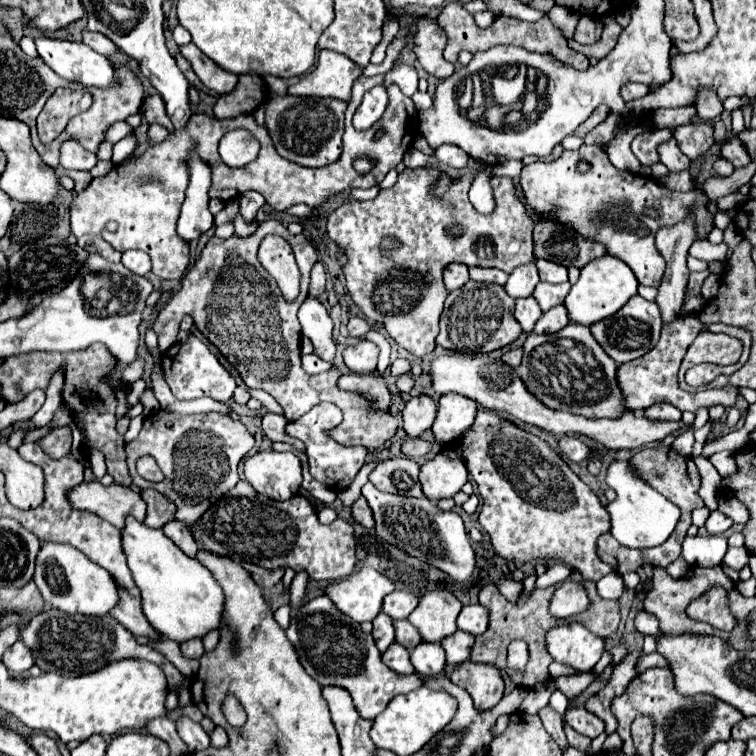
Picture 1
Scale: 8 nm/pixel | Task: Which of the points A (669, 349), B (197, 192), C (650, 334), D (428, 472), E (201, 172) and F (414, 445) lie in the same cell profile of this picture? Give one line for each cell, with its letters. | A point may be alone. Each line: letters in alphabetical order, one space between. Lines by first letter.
A
B E
C
D
F

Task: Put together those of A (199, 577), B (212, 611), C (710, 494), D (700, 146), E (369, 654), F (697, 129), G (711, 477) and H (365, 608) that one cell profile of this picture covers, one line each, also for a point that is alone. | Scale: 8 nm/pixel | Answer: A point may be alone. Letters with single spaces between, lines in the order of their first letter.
A B
C G
D F
E
H

